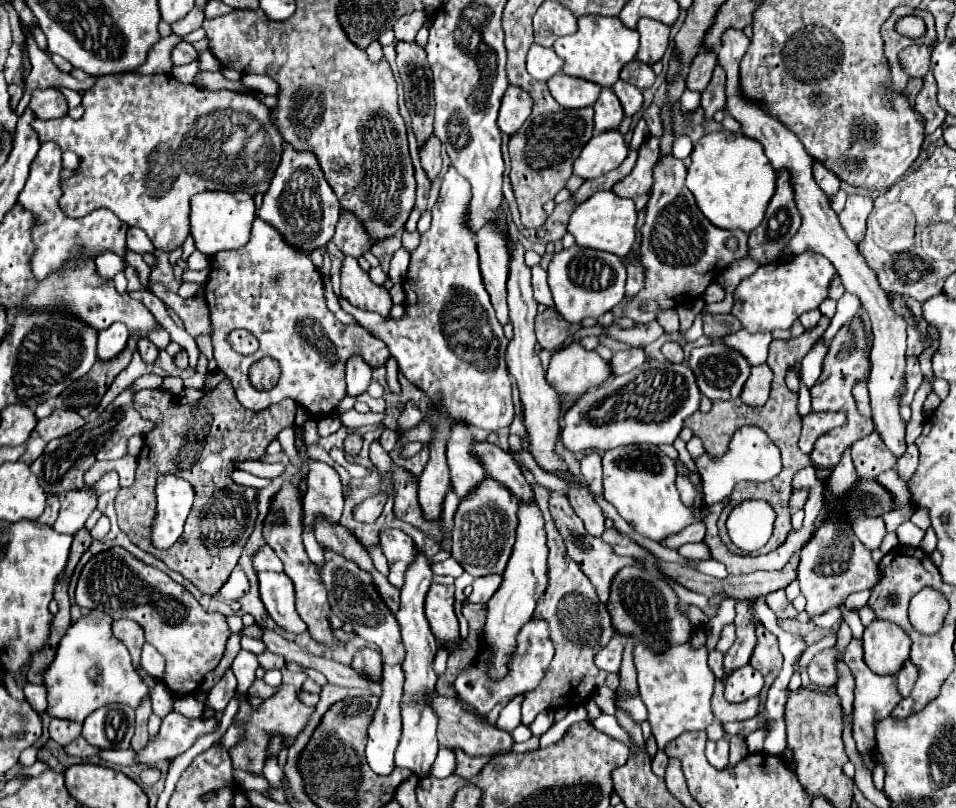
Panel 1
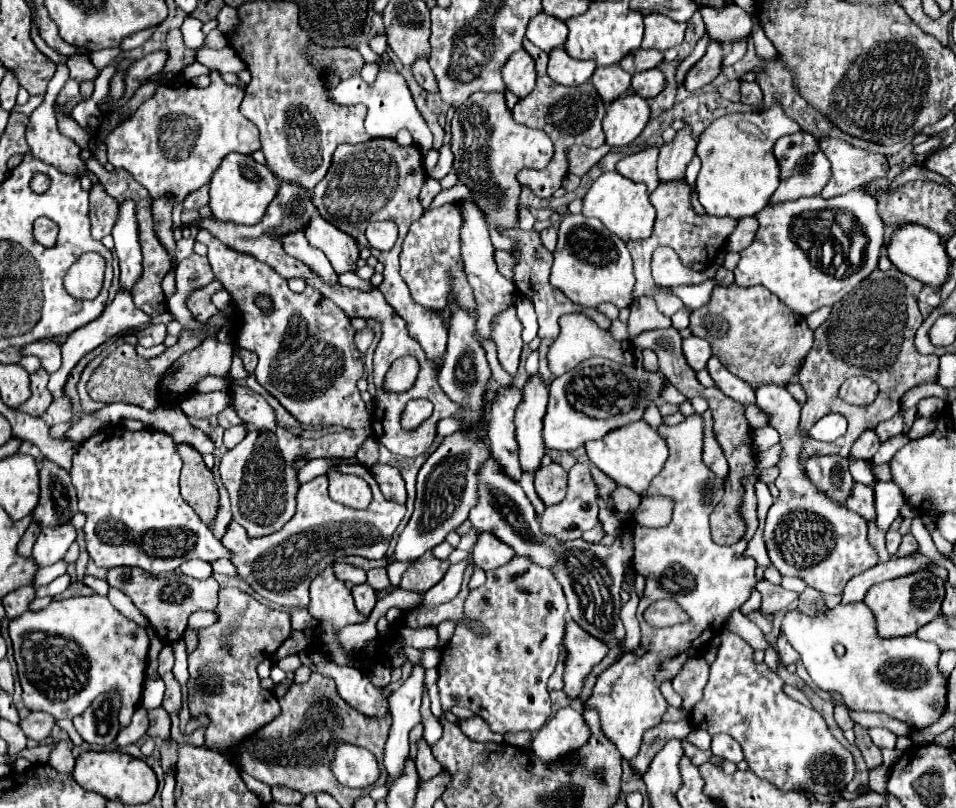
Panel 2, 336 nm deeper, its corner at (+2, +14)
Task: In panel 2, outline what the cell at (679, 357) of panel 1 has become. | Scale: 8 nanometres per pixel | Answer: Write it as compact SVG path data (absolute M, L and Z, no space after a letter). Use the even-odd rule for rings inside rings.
M687 337L683 339L683 353L687 357L687 363L691 365L691 369L695 371L701 371L707 367L707 361L713 357L713 351L711 351L711 345L707 339L701 339L701 337Z

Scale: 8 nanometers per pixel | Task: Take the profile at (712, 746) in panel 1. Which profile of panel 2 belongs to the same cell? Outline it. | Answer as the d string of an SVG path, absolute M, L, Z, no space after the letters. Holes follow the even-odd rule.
M715 735L711 743L711 751L715 757L723 757L733 763L739 763L743 759L741 745L733 737L727 737L727 735Z

